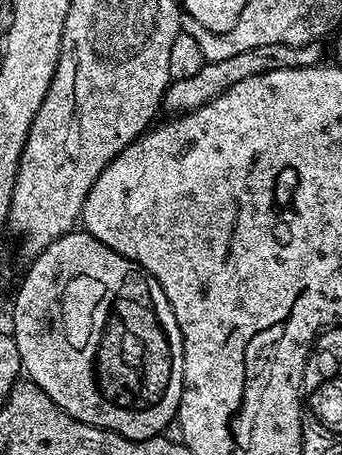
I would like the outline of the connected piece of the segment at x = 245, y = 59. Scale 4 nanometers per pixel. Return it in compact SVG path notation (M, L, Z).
M317 40L304 46L284 46L284 42L275 42L268 46L255 46L252 50L243 50L241 54L236 54L232 58L224 58L224 62L208 62L192 78L171 80L166 97L162 99L162 108L170 111L170 114L191 112L216 98L221 92L228 91L236 82L244 82L244 78L249 76L272 70L319 67L323 63L322 46Z

